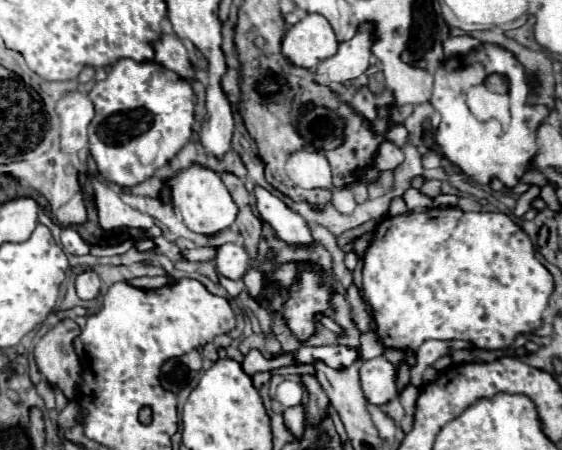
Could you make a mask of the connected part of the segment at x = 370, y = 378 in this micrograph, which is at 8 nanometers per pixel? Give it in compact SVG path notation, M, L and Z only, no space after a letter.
M383 355L375 357L371 361L363 361L359 369L359 379L363 387L363 395L367 403L383 407L391 399L399 395L397 391L397 371L391 361L387 361Z

